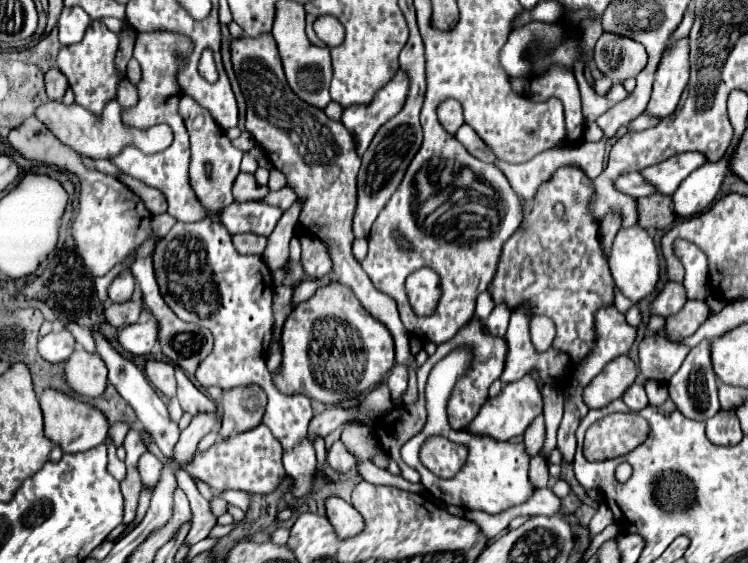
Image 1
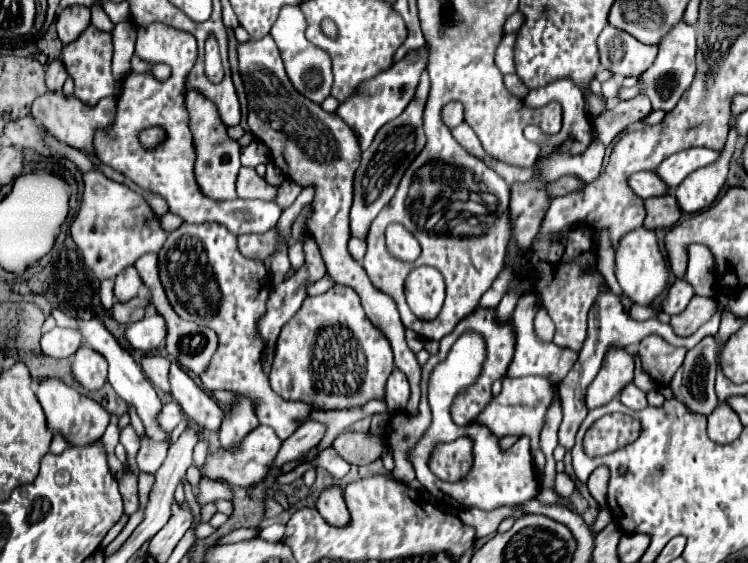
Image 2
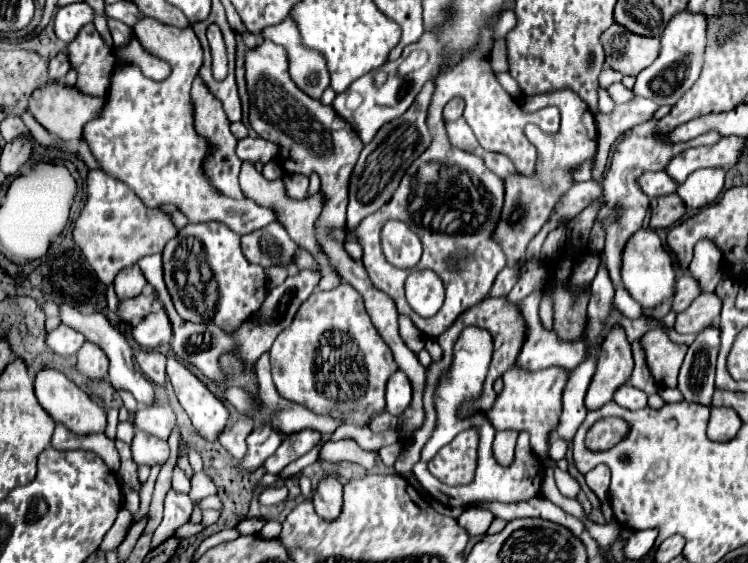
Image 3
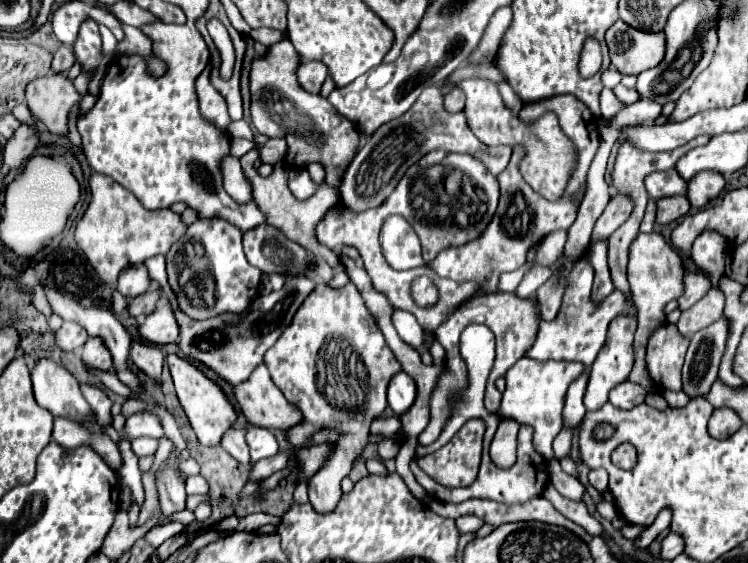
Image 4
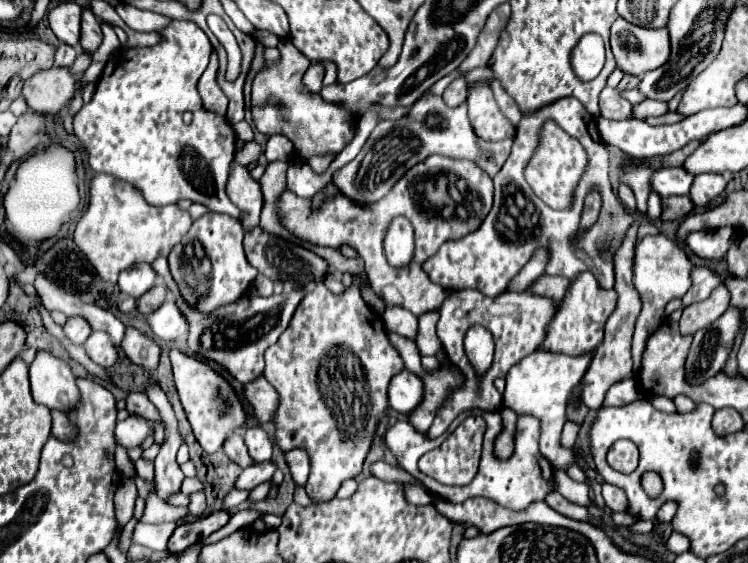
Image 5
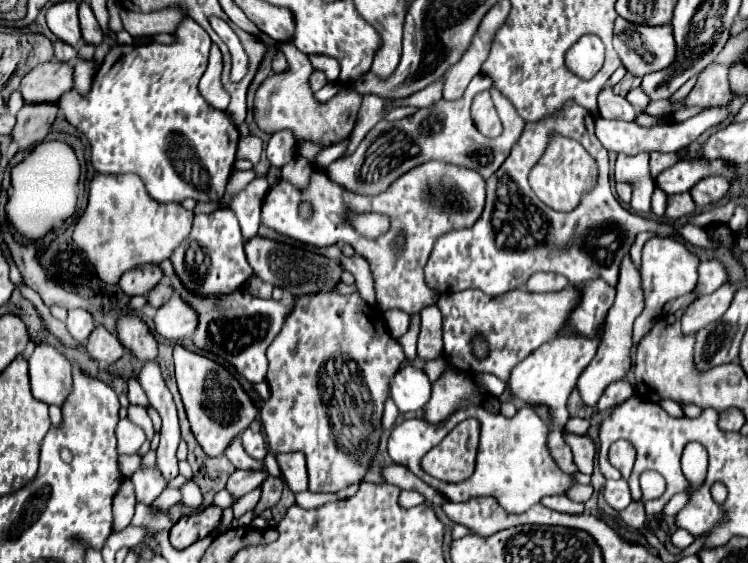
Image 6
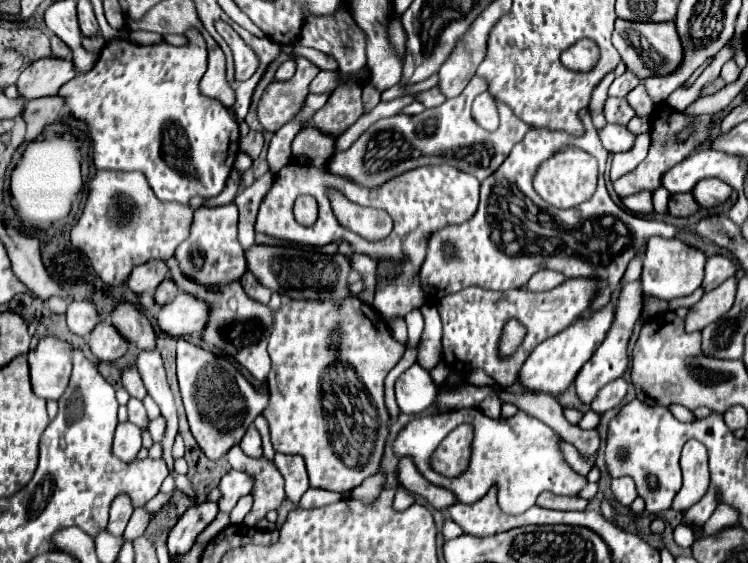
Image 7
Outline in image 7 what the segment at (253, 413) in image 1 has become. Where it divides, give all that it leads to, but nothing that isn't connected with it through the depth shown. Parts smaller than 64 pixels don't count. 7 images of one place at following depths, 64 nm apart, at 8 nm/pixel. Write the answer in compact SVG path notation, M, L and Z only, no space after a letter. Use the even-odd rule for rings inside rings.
M240 446L230 448L226 458L234 470L248 472L254 480L254 488L250 492L254 498L254 506L246 514L244 524L256 528L256 524L266 518L270 510L280 508L284 500L284 478L280 476L280 470L272 460L268 460L266 456L250 458L240 450Z

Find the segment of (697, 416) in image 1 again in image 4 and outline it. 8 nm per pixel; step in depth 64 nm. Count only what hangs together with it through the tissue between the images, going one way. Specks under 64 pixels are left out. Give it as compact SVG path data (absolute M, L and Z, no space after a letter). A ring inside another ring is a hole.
M722 316L714 324L702 328L692 336L690 348L686 352L686 362L682 368L684 392L690 398L706 394L714 380L718 378L718 366L724 356L728 332L730 332L728 318Z

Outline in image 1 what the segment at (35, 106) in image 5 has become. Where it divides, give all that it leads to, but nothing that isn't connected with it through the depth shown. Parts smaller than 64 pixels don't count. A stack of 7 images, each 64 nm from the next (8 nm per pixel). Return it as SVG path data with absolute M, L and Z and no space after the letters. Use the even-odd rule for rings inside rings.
M48 100L46 104L42 104L34 116L44 122L48 126L48 130L66 146L70 146L72 150L76 150L78 154L90 156L94 160L98 158L110 158L114 154L118 154L126 144L134 144L136 148L140 148L146 154L154 154L160 152L164 148L170 146L172 142L172 130L164 124L152 126L148 130L138 130L138 128L124 128L122 120L120 120L120 106L118 100L110 100L104 108L104 112L100 116L92 116L92 112L88 112L86 108L80 108L80 104L70 104L66 106L62 100Z

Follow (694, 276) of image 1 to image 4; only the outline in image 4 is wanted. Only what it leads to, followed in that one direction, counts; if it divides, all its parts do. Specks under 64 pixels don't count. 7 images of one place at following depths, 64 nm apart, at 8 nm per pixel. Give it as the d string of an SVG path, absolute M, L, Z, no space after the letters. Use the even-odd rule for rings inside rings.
M704 232L693 243L691 258L700 266L700 270L708 272L712 287L718 286L720 274L724 272L726 252L728 238L718 236L718 232Z

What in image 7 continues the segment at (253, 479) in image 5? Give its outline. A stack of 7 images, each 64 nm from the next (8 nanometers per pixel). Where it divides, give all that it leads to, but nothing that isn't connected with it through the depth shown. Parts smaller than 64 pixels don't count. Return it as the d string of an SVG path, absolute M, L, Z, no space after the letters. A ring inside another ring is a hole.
M230 470L224 474L224 480L220 480L218 484L218 490L220 490L220 500L218 500L218 510L220 512L226 512L230 514L230 510L236 506L236 502L250 494L252 490L252 478L244 472L236 472L236 470Z

